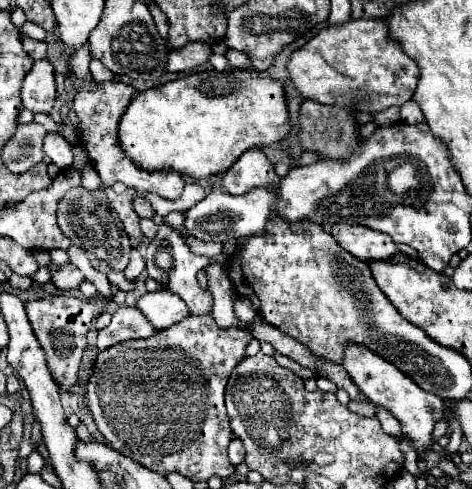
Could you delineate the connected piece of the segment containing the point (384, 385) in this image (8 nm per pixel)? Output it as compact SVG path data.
M356 342L346 344L342 366L350 374L350 378L354 378L354 384L372 402L376 402L380 406L386 406L402 422L402 428L406 430L406 434L410 434L410 440L414 442L414 448L418 452L424 452L426 448L432 446L430 432L432 432L434 424L442 418L442 406L444 406L442 398L422 390L410 376L400 372L394 364L390 364L382 356L376 356L372 350L368 350L366 346L356 344Z

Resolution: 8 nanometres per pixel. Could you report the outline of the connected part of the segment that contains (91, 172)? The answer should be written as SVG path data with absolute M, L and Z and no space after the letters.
M90 164L82 170L82 186L88 190L102 190L102 182L98 178L98 172Z

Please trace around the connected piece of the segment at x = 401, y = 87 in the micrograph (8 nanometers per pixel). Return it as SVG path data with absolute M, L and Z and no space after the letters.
M360 18L328 26L292 52L286 72L304 98L312 98L320 104L364 106L364 112L402 106L414 94L418 68L394 40L386 38L386 34L388 28L382 20Z

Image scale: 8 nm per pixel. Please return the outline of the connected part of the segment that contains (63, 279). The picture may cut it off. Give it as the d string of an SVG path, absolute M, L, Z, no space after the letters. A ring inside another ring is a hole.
M50 264L52 268L52 282L56 288L60 290L72 290L72 288L78 288L80 282L84 280L82 272L74 266L74 264L66 264L62 268L58 268L56 264Z

